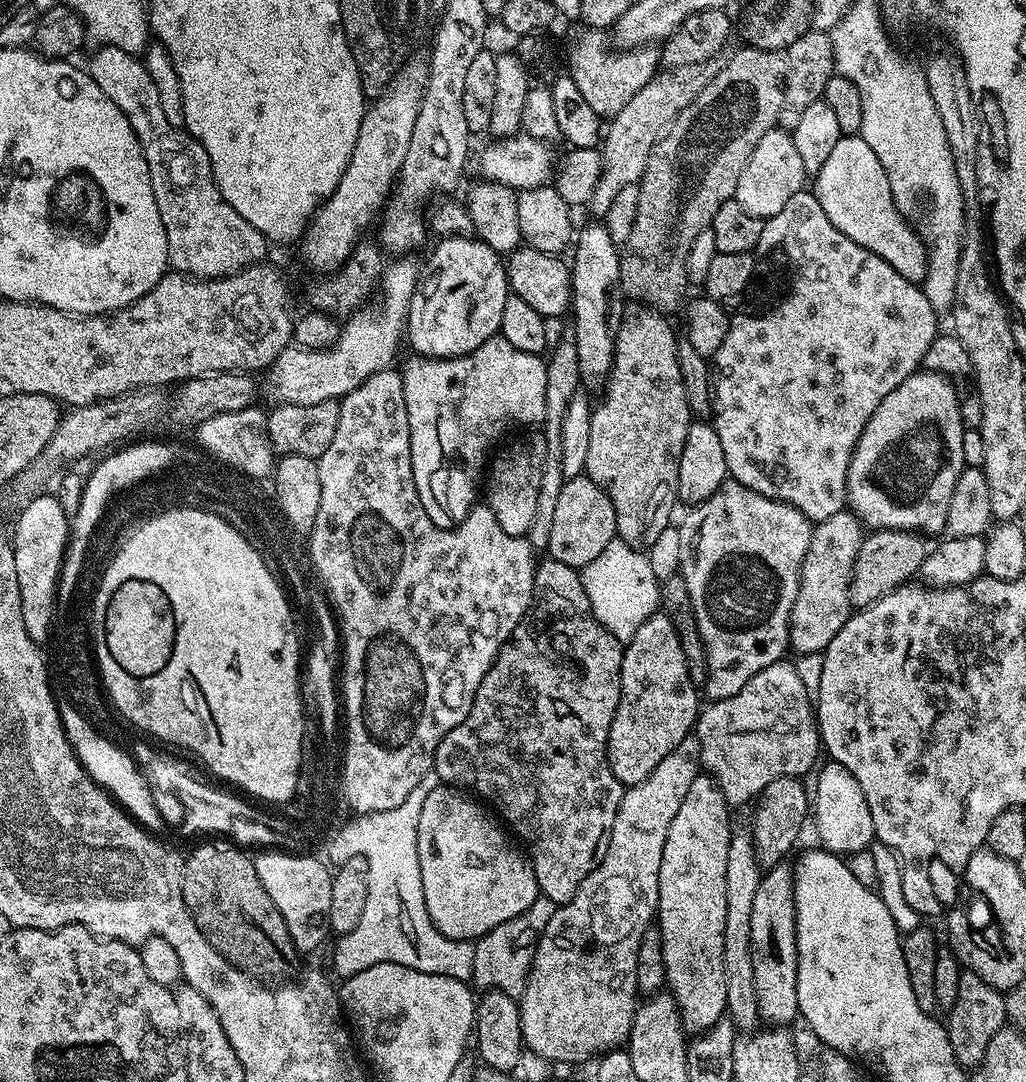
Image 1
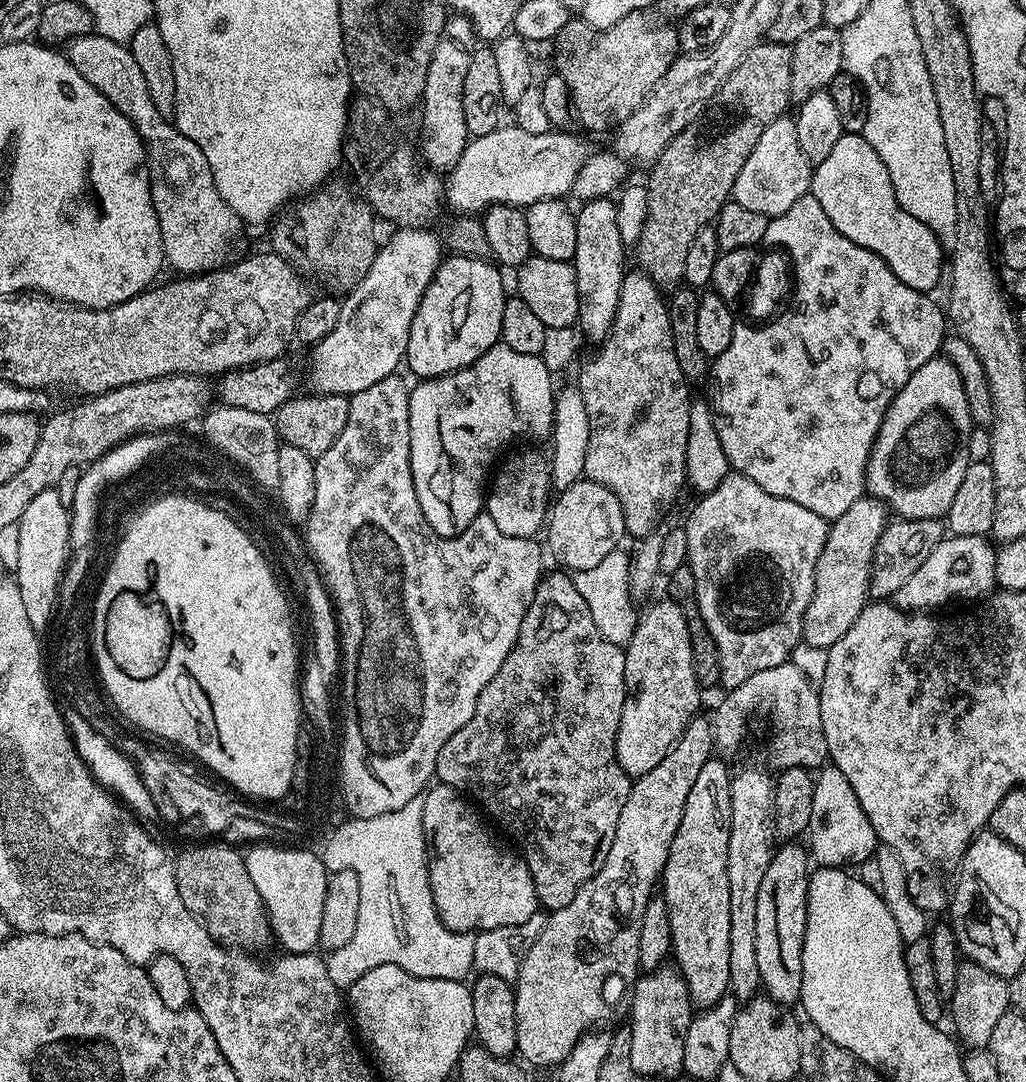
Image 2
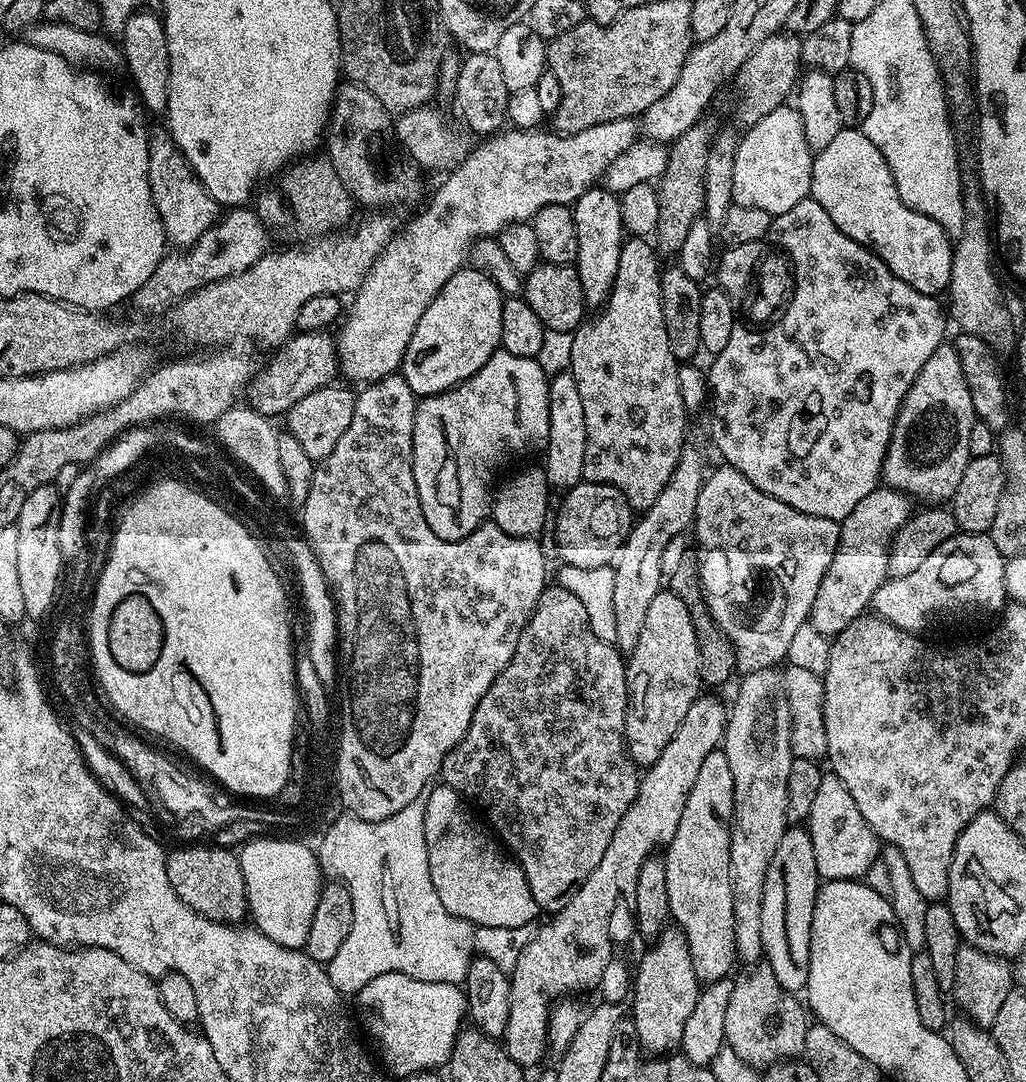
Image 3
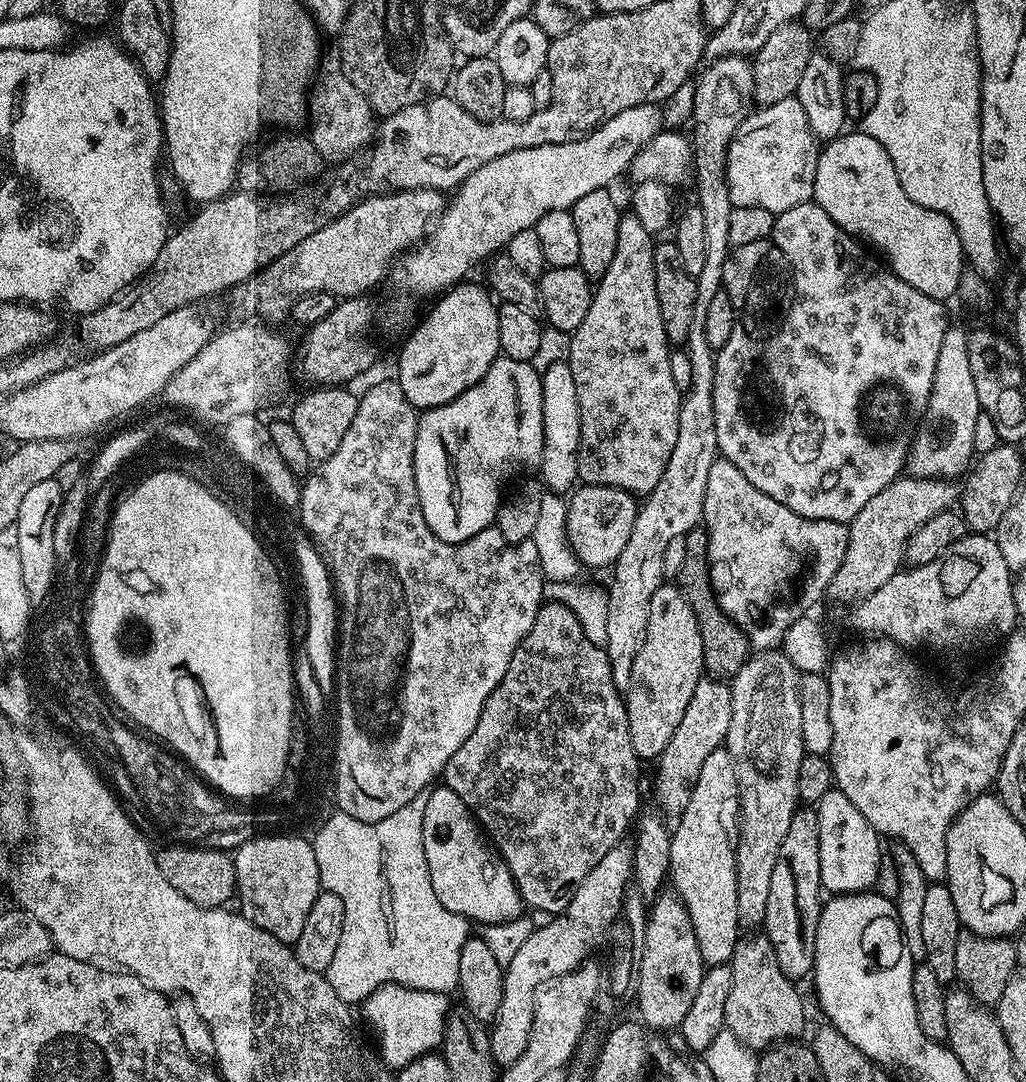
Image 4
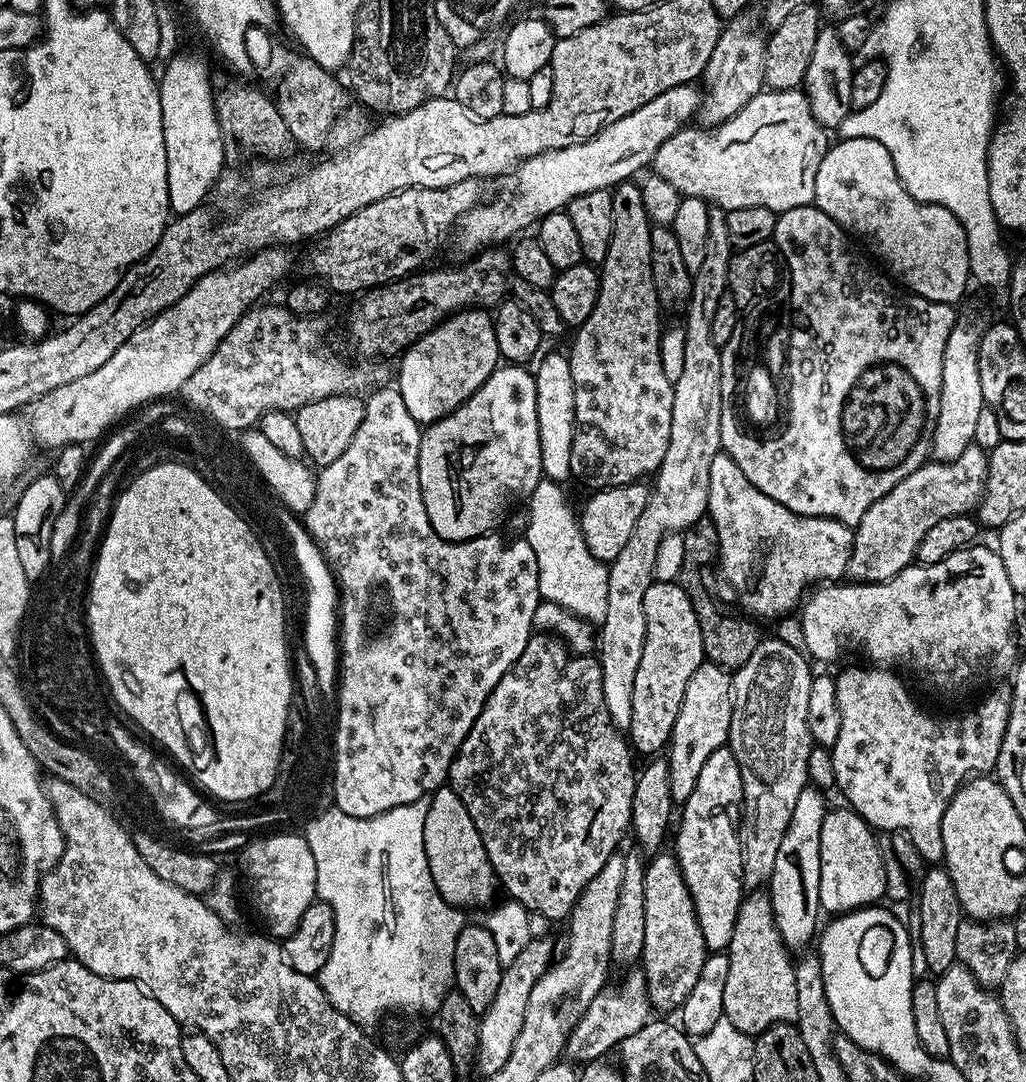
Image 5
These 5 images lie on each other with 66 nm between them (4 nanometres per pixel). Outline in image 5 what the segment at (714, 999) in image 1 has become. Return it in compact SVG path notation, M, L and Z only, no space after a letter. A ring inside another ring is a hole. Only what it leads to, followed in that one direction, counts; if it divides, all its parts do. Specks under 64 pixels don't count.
M727 746L714 750L714 754L706 758L690 798L682 801L684 813L678 816L680 829L674 832L674 855L690 890L690 898L694 898L698 926L702 926L702 938L706 938L709 953L727 949L734 934L740 901L746 895L738 827L743 802L742 770L738 766L738 758L734 758L732 749Z

